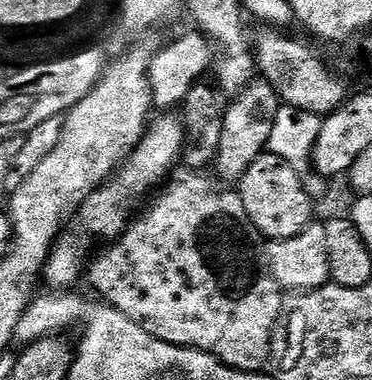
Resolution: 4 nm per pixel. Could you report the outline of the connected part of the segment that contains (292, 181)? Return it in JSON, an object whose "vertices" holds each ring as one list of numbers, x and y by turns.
{"vertices":[[263,152,236,183,236,192,244,200,244,212,263,239,291,238,309,226,315,217,315,199,305,191,302,178,279,156]]}

